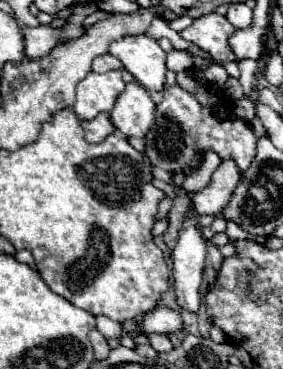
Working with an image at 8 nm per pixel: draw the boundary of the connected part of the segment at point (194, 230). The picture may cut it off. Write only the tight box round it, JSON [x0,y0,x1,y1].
[173,202,207,312]

